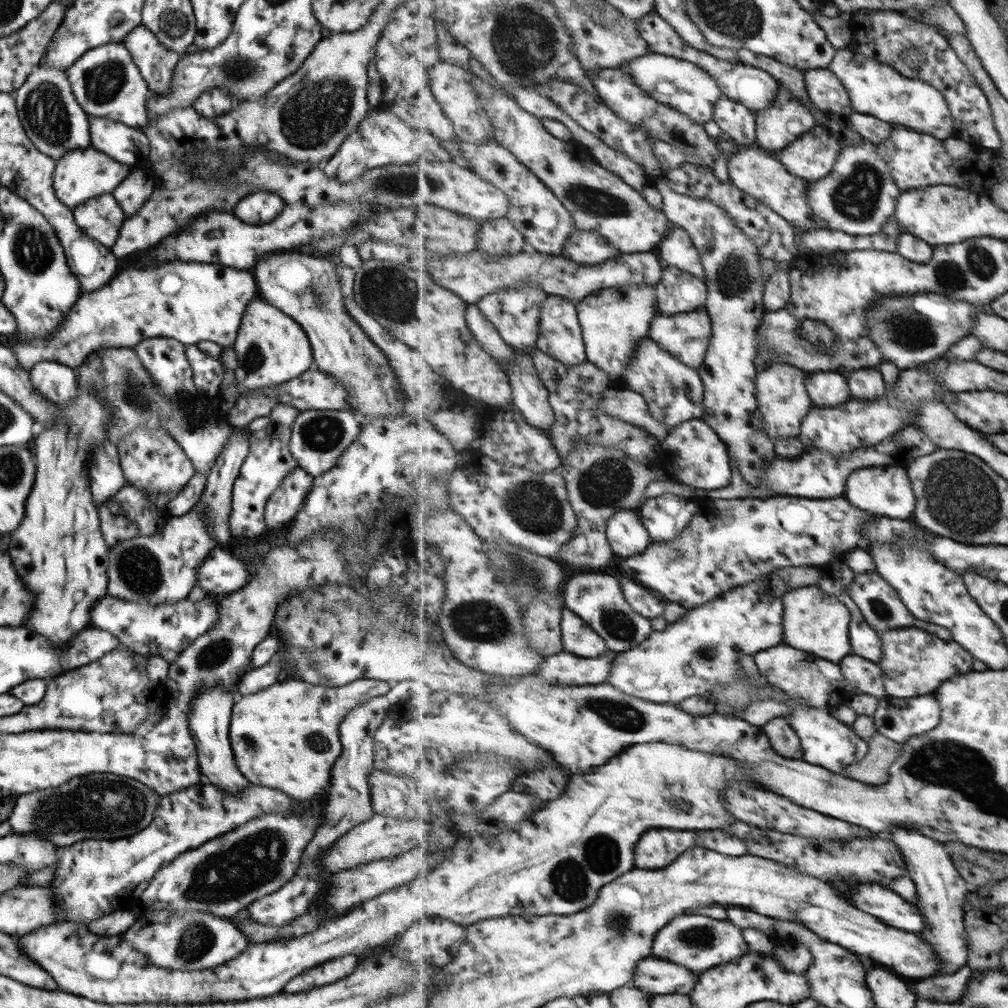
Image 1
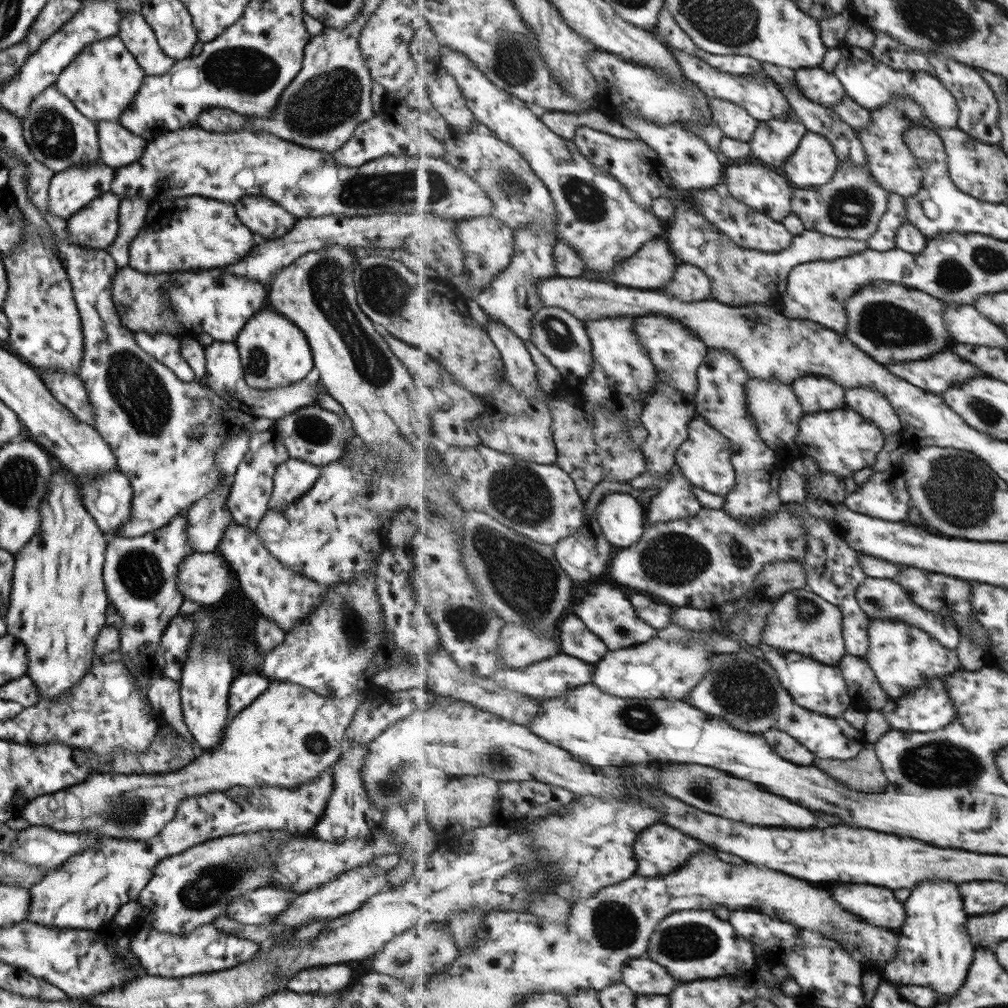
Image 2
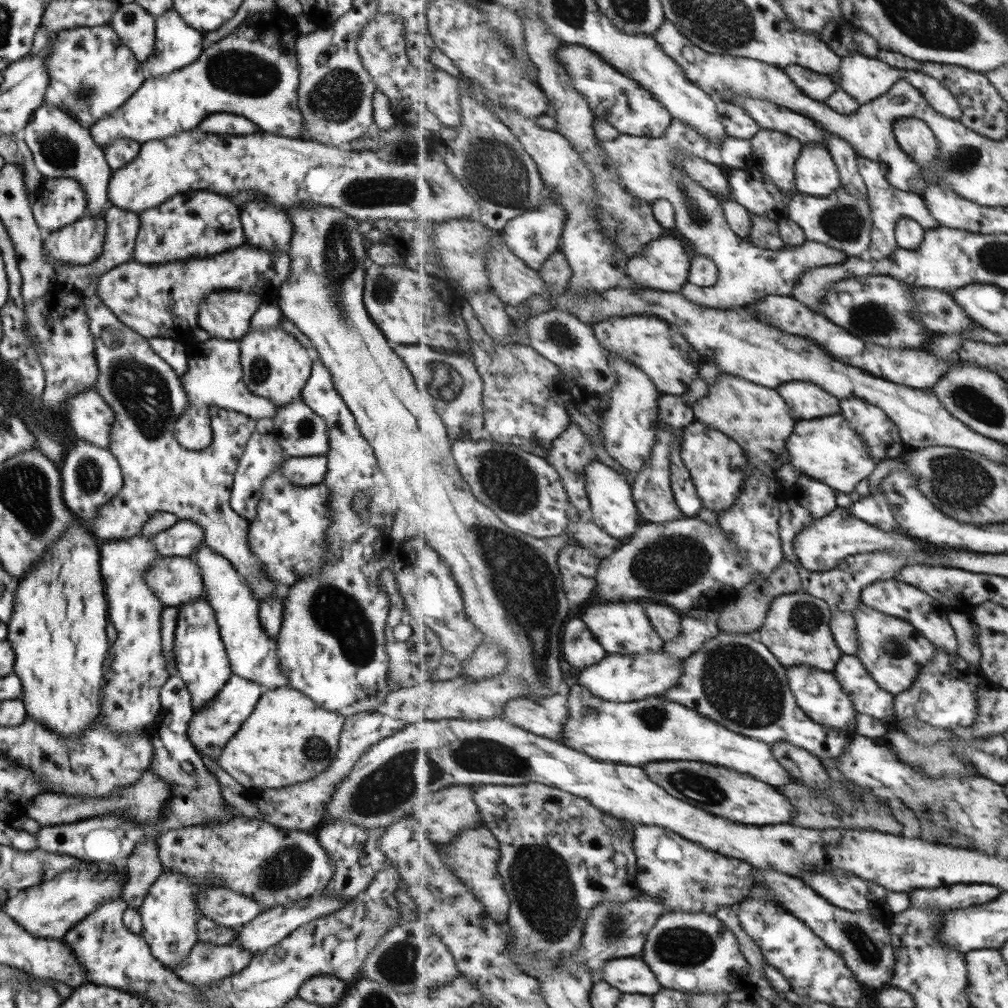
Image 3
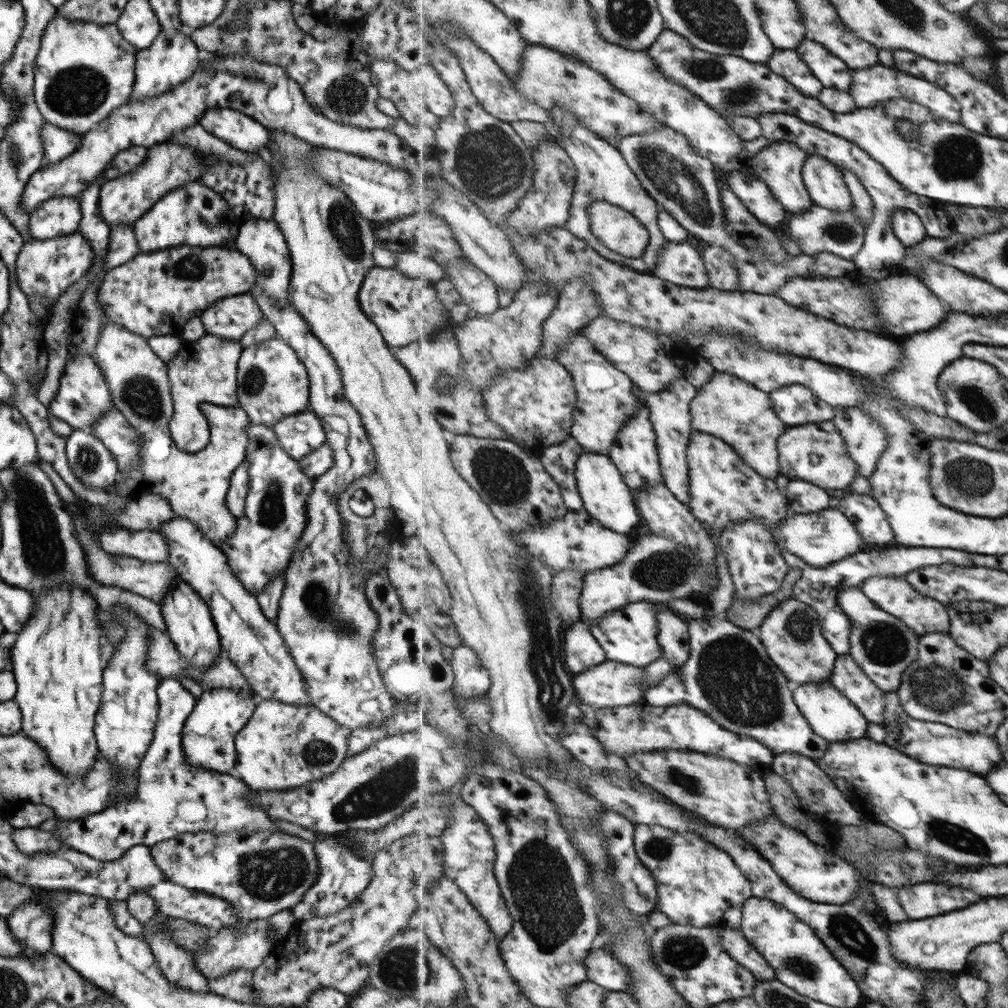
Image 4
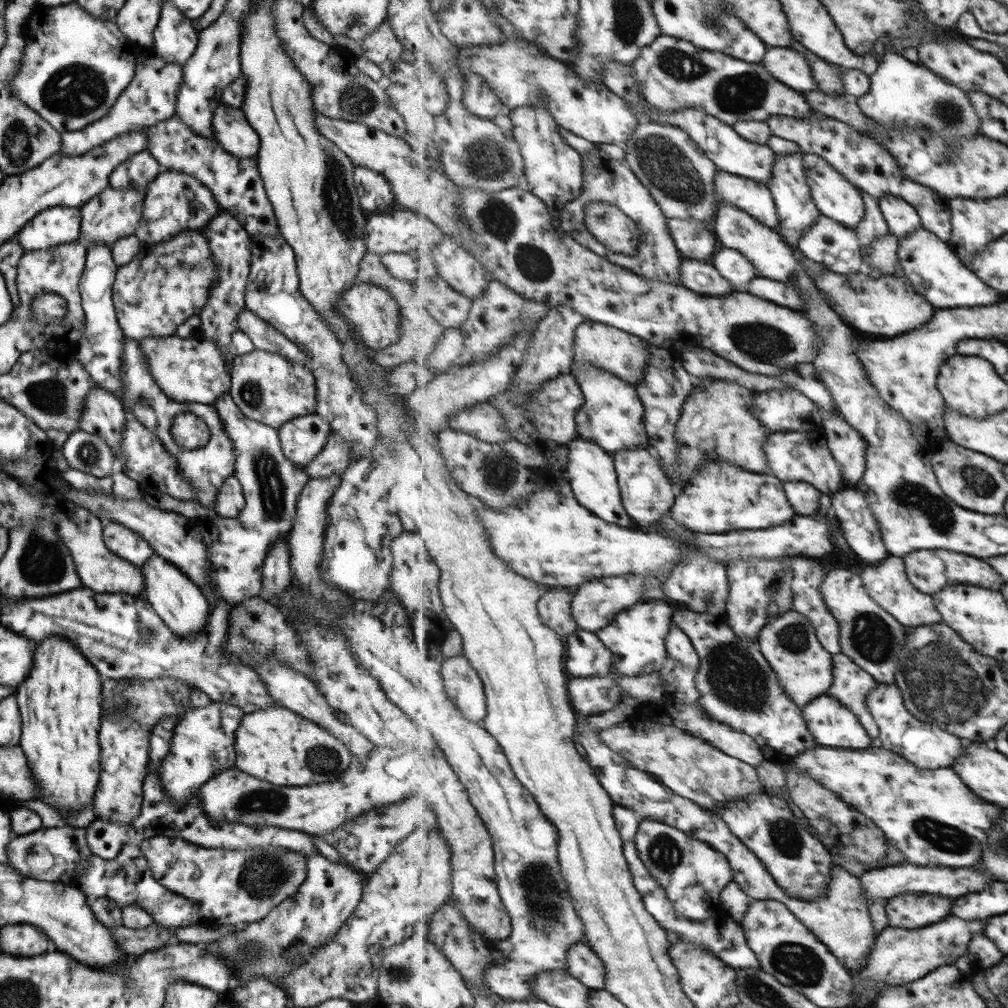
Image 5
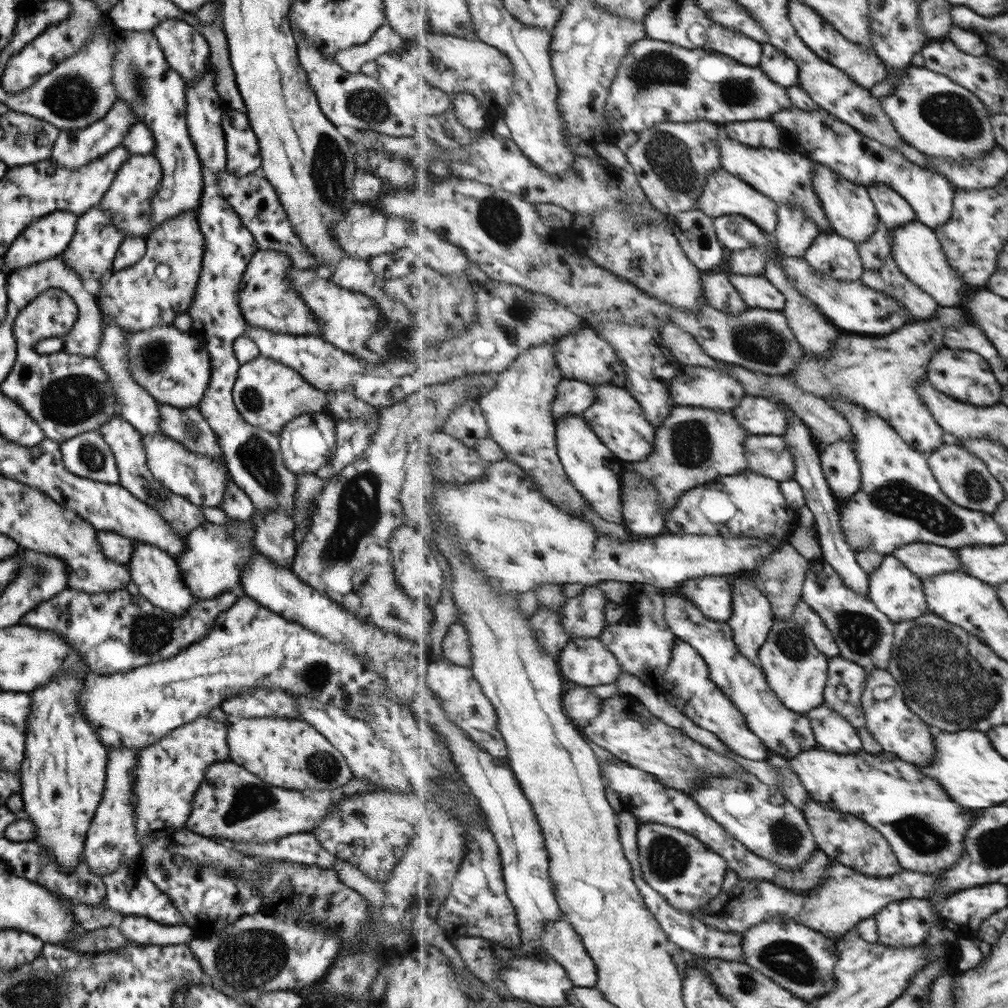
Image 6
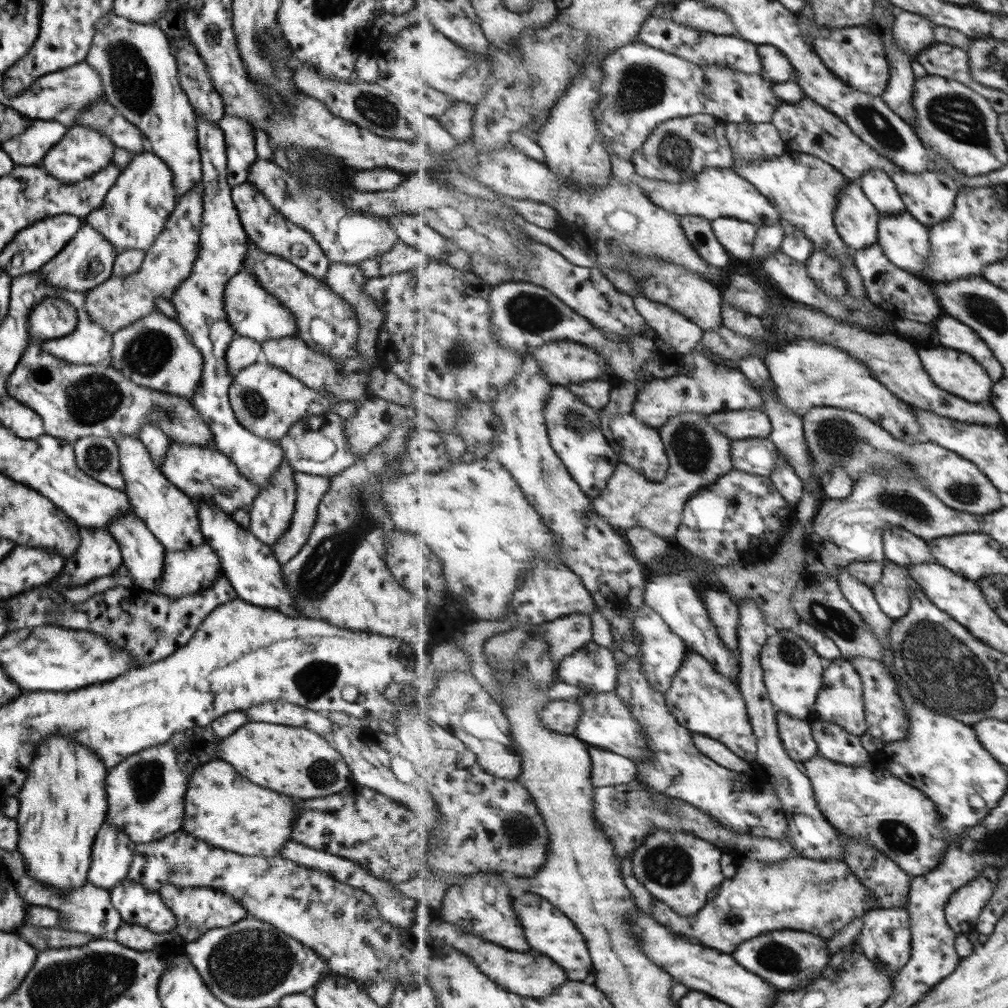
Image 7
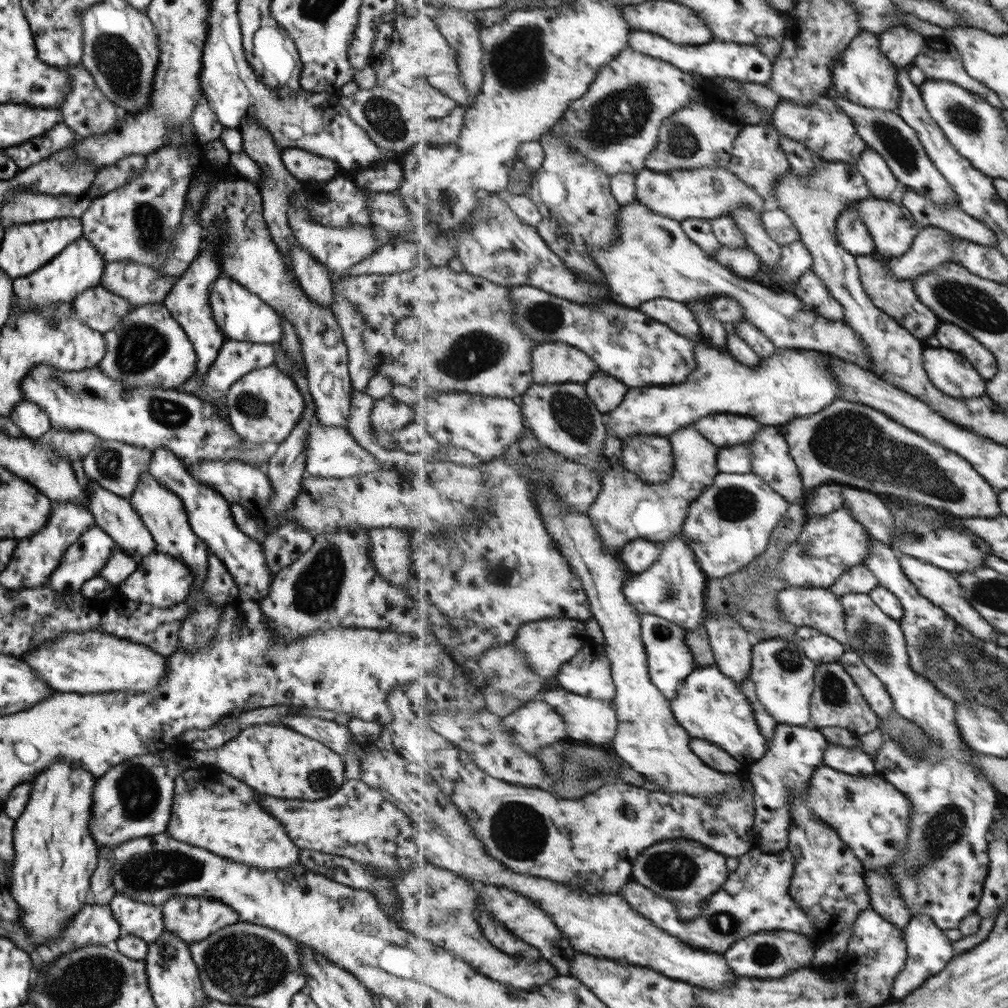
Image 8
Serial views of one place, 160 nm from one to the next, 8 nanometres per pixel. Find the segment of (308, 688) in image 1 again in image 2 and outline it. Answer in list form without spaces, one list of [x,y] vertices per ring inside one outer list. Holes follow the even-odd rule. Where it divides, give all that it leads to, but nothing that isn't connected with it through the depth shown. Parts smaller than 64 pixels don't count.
[[[270,680],[267,690],[257,696],[249,708],[239,712],[224,728],[220,743],[210,751],[195,757],[181,770],[171,774],[109,774],[98,773],[88,777],[77,786],[62,788],[57,792],[36,796],[27,801],[27,806],[17,814],[24,818],[30,826],[49,827],[66,833],[99,833],[103,837],[114,839],[131,839],[147,842],[157,836],[165,824],[171,822],[179,801],[186,796],[199,796],[217,790],[225,790],[233,786],[281,786],[293,788],[299,782],[309,782],[323,768],[333,766],[343,751],[344,730],[351,722],[354,710],[371,697],[354,692],[347,698],[325,698],[293,683]]]

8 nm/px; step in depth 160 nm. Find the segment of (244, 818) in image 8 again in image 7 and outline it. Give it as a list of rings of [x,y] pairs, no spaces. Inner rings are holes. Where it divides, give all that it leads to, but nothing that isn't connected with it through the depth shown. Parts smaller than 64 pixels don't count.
[[[217,758],[198,767],[193,770],[193,774],[186,782],[180,830],[206,842],[213,848],[220,848],[235,854],[262,856],[263,858],[281,856],[280,850],[290,838],[296,816],[296,808],[293,808],[293,802],[291,802],[293,797],[281,796],[281,794],[275,794],[271,790],[251,784],[249,780],[237,776],[237,772],[233,772],[229,763]]]

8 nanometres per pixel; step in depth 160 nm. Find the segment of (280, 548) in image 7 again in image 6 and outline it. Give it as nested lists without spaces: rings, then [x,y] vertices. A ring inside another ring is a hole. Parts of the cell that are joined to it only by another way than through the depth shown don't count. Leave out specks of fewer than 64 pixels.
[[[296,474],[295,508],[293,510],[292,522],[296,526],[293,532],[294,543],[298,545],[307,529],[305,528],[305,515],[307,515],[307,505],[314,503],[313,498],[318,495],[324,486],[325,481],[315,474]]]

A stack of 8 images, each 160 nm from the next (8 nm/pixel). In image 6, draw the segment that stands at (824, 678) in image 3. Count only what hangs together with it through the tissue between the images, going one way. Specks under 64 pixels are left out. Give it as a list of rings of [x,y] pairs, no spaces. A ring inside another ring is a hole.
[[[822,704],[807,713],[819,748],[837,754],[863,752],[863,742],[849,720]]]

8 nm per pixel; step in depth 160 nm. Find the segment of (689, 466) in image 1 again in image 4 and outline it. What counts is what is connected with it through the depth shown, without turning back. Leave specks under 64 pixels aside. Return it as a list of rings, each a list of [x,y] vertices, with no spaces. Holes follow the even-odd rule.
[[[694,430],[688,446],[688,463],[693,496],[688,508],[703,526],[723,532],[733,523],[765,519],[765,525],[772,528],[787,519],[790,502],[786,493],[779,491],[775,479],[761,476],[724,440]]]

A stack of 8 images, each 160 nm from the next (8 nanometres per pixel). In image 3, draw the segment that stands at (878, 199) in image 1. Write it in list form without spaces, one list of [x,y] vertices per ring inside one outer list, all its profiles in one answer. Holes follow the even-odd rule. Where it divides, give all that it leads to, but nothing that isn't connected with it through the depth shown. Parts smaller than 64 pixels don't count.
[[[843,186],[838,188],[836,194],[827,198],[798,193],[793,195],[790,202],[790,219],[803,230],[805,240],[814,240],[831,248],[842,250],[849,257],[864,256],[872,246],[873,219],[868,198],[869,195],[866,198],[853,196]]]

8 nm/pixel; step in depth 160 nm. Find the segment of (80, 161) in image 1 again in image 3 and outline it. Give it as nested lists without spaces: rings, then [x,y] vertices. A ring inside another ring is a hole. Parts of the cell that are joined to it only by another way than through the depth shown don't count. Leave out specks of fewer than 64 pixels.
[[[45,177],[44,188],[30,204],[35,224],[50,233],[79,220],[85,212],[85,193],[72,178]]]

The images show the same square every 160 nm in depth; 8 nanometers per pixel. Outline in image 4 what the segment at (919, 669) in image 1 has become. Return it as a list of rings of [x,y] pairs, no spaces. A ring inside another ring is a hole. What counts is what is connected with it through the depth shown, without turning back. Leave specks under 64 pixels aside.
[[[847,587],[838,594],[838,603],[852,622],[850,655],[861,665],[865,674],[885,692],[897,691],[904,672],[919,658],[921,637],[904,620],[885,612],[875,604],[863,588]]]

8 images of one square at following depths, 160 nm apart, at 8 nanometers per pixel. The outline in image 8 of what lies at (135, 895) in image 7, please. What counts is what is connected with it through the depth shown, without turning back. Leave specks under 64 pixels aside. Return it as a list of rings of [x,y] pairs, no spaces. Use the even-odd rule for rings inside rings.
[[[115,892],[109,901],[110,915],[117,921],[121,934],[132,934],[143,942],[153,942],[164,930],[162,914],[159,905],[143,904],[127,898],[120,892]]]

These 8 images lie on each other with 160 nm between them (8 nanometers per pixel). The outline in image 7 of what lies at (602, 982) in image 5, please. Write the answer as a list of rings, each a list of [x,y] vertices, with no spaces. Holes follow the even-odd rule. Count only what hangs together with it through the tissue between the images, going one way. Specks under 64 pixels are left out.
[[[523,893],[513,897],[512,905],[532,951],[557,961],[570,980],[587,982],[587,978],[595,971],[594,962],[586,938],[577,925],[552,902],[535,893]]]

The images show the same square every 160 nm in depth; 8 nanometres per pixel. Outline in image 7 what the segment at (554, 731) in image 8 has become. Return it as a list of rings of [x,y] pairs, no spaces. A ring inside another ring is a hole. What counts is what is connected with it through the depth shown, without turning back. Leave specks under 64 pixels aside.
[[[557,700],[549,701],[540,710],[540,719],[549,730],[573,735],[582,714],[582,706],[577,700]]]

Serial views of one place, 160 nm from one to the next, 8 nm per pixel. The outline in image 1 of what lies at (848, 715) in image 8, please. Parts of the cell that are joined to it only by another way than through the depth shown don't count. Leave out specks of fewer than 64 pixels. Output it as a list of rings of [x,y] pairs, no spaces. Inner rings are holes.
[[[855,653],[847,655],[841,662],[840,667],[844,672],[847,690],[857,694],[870,694],[877,698],[888,697],[886,692],[883,670],[879,664],[865,660]]]

